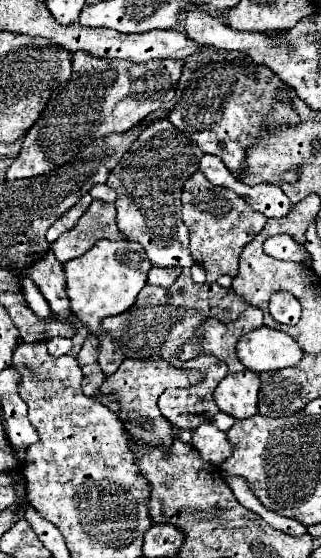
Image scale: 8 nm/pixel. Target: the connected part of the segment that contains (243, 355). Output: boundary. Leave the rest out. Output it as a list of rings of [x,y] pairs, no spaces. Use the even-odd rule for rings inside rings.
[[[261,326],[237,342],[237,358],[251,372],[271,372],[295,366],[303,356],[299,344],[285,332]]]

